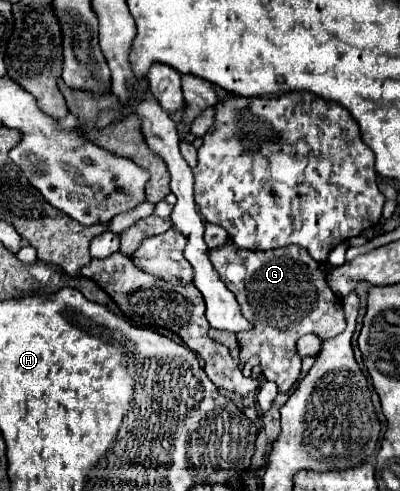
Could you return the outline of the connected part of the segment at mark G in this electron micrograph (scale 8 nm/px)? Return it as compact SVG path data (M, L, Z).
M226 244L222 248L214 248L208 252L220 280L226 284L228 290L234 292L242 314L248 322L252 322L250 330L238 332L236 340L240 346L240 360L250 362L258 360L262 374L266 380L274 382L278 386L278 392L286 394L294 386L294 382L300 376L300 356L296 352L296 342L308 332L314 332L318 338L334 338L344 328L344 312L342 312L342 300L328 288L326 284L326 272L322 266L300 246L284 246L276 250L264 250L264 252L252 252L236 248L234 244Z

